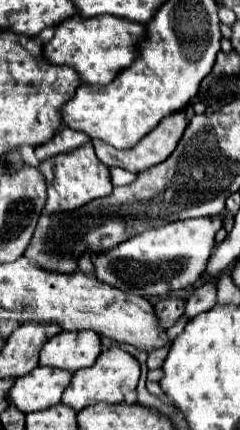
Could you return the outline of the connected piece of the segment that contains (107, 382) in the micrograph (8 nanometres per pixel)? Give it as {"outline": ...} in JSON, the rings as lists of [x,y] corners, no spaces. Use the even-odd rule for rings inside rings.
{"outline":[[[109,348],[99,354],[99,358],[93,366],[89,366],[85,370],[77,370],[73,374],[69,390],[63,392],[63,402],[67,406],[75,408],[77,412],[83,410],[85,406],[91,406],[97,402],[117,404],[117,402],[123,402],[125,392],[137,388],[137,380],[139,380],[139,362],[121,348]]]}

